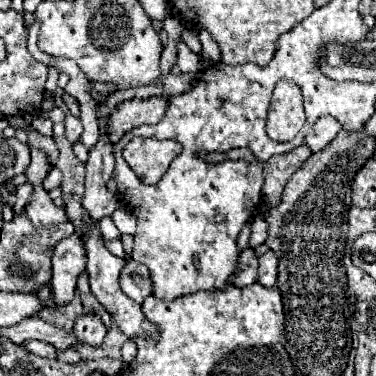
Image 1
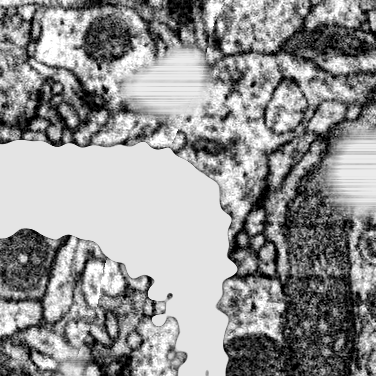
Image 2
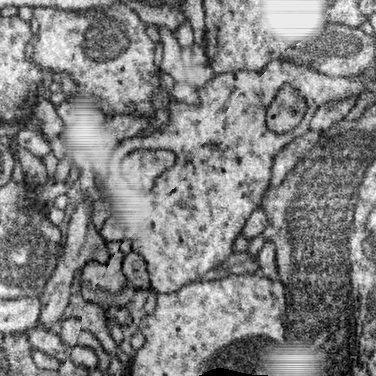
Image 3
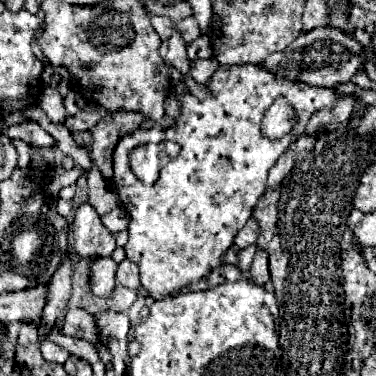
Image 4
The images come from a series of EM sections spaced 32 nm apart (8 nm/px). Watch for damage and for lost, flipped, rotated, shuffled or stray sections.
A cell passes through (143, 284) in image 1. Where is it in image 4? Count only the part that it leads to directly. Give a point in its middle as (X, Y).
(128, 275)

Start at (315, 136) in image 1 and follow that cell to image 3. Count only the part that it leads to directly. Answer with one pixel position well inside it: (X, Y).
(335, 113)

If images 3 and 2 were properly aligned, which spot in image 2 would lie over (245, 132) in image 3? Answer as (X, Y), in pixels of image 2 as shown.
(243, 131)

